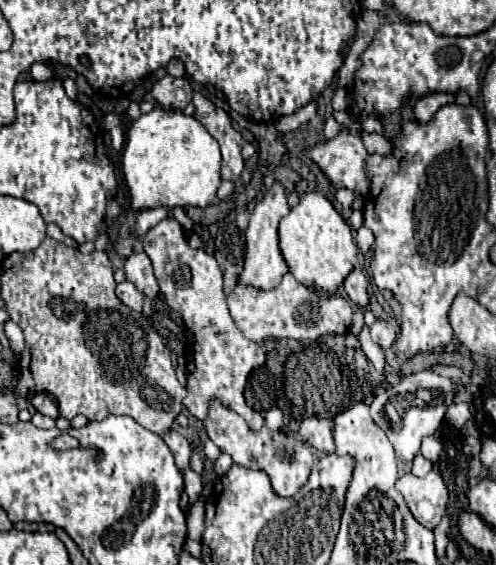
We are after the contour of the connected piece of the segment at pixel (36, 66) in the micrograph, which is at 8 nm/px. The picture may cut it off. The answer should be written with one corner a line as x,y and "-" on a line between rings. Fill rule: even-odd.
34,62
32,68
30,68
30,74
32,74
34,80
40,80
40,82
52,78
52,70
50,70
50,66
44,64
44,62

